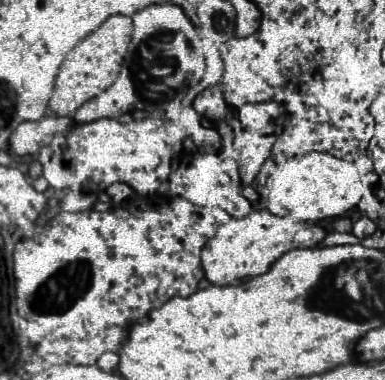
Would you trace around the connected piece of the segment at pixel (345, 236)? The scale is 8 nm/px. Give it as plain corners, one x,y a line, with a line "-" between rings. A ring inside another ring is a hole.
332,232
329,233
325,237
325,239
320,244
318,244
318,246
324,247
324,246
352,244
356,242
356,240
357,238
353,236
351,232
346,233

